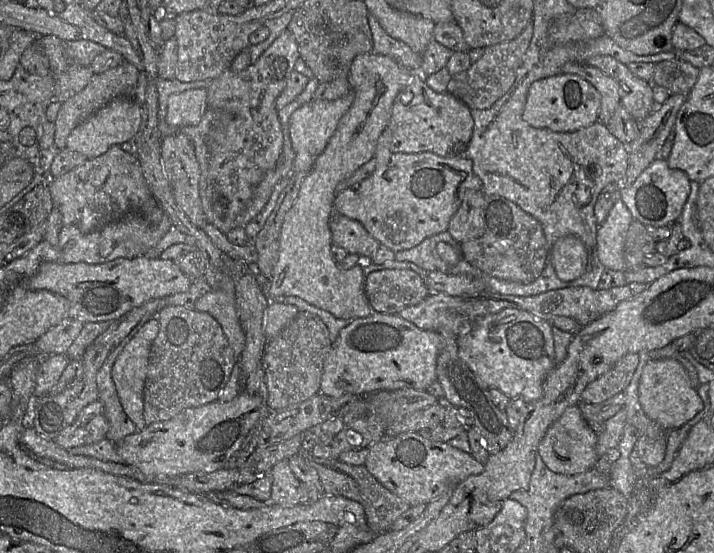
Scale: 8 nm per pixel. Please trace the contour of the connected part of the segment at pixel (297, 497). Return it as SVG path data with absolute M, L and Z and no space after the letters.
M281 460L270 470L272 475L270 504L295 506L303 503L307 489L293 474L288 460Z

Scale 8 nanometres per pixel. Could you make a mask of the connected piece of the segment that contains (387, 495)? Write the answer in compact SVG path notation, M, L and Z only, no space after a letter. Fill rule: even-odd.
M301 450L299 454L305 458L309 466L313 467L318 472L324 494L346 497L363 506L367 524L377 535L388 531L394 521L412 507L385 488L367 471L364 465L354 466L340 462L337 459L315 458L310 455L309 452Z

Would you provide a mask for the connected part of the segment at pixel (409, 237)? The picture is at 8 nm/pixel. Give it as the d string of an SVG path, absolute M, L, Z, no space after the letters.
M385 129L376 138L374 160L375 169L366 179L360 184L354 184L352 188L336 193L333 201L334 212L360 222L380 246L394 252L413 248L425 238L445 232L465 193L482 189L482 182L473 172L471 160L465 155L441 157L428 151L392 152L385 145Z

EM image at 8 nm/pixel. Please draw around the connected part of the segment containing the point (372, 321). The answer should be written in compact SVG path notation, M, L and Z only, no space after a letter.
M372 312L343 327L325 357L319 393L333 398L344 394L370 394L379 390L414 388L426 390L437 380L437 357L443 337L423 330L399 315Z

